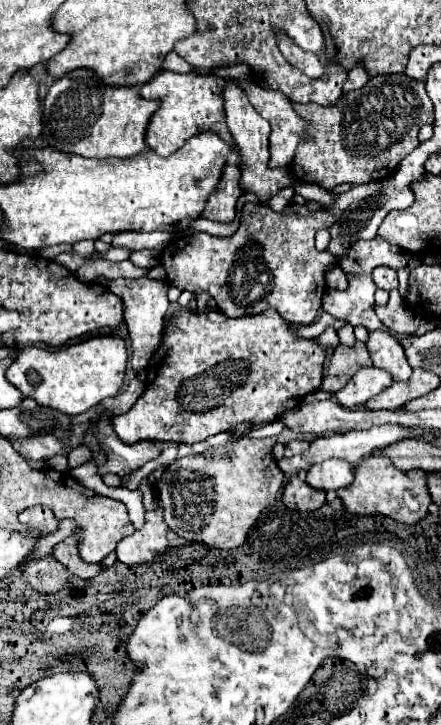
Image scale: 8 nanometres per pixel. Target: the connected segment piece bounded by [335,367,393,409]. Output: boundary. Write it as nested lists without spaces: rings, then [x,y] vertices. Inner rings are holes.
[[[363,367],[349,379],[349,383],[343,389],[335,393],[335,397],[343,407],[351,409],[351,407],[365,405],[367,399],[371,399],[373,395],[379,395],[391,383],[393,379],[387,371],[377,367]]]

